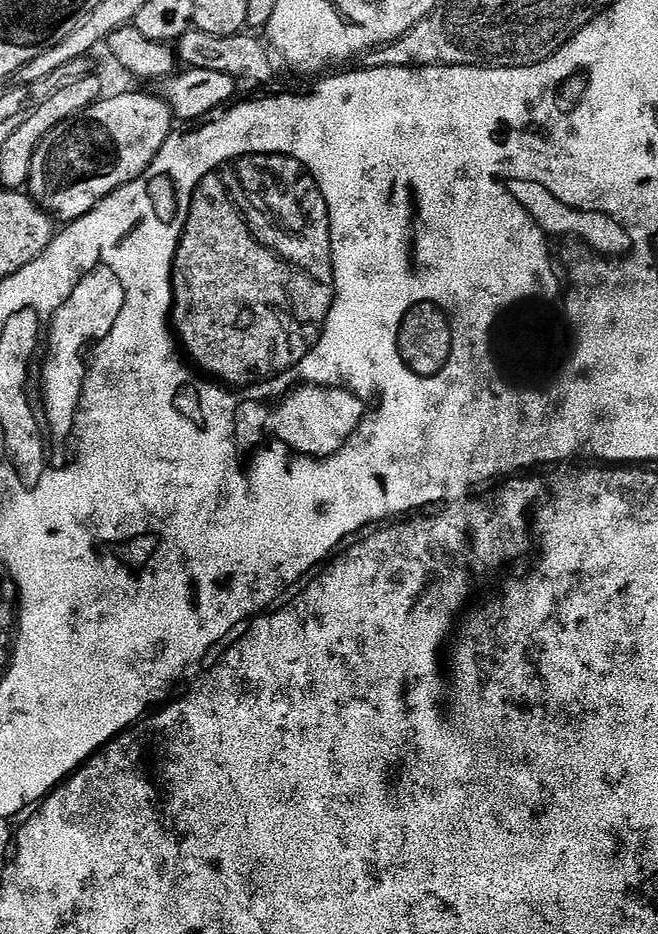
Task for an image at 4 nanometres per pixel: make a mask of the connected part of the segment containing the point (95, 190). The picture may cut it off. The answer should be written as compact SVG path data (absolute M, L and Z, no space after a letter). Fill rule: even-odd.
M120 92L117 96L105 95L82 110L74 118L54 126L38 146L34 162L30 168L27 191L33 200L50 216L60 222L71 222L82 218L102 198L118 190L126 182L141 176L154 162L158 150L174 131L172 108L159 95L151 96L148 92Z

